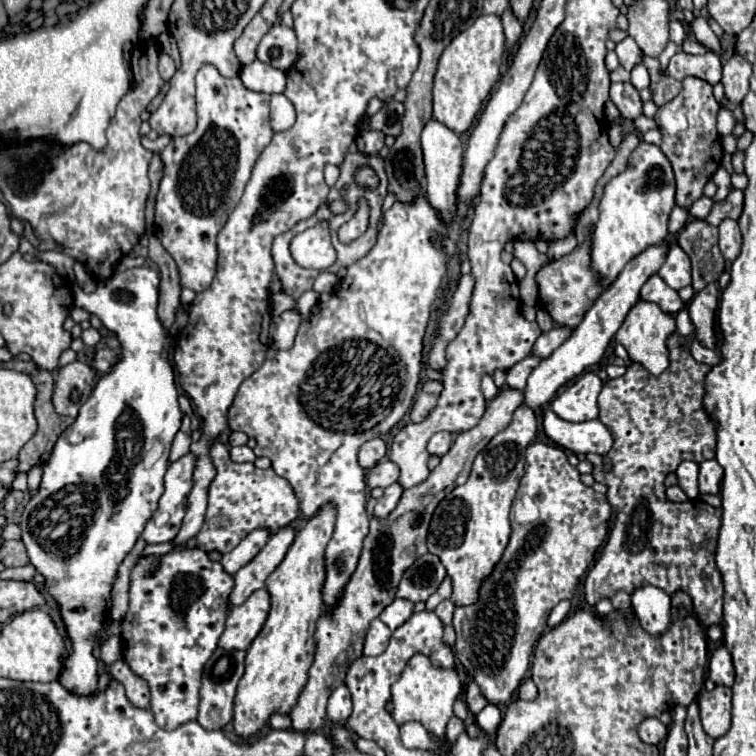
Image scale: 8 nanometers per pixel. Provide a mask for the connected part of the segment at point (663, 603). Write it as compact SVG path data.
M637 587L631 593L633 609L641 627L651 635L661 635L671 623L671 599L659 587Z

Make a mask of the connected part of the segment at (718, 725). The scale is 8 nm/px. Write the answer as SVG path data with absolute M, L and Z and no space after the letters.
M717 685L713 691L701 691L699 709L705 733L713 739L725 735L731 725L731 689Z

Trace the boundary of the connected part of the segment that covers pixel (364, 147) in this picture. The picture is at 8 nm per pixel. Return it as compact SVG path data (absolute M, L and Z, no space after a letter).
M361 131L357 135L357 147L363 153L379 153L381 147L385 145L385 133L383 131Z

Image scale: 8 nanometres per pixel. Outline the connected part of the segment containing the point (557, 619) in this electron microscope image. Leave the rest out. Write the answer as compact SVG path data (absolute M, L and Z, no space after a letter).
M561 601L553 611L551 611L551 615L549 615L549 619L547 619L547 627L551 629L551 627L555 627L555 625L559 625L565 617L567 617L567 613L569 613L569 607L571 607L571 603L569 601Z

